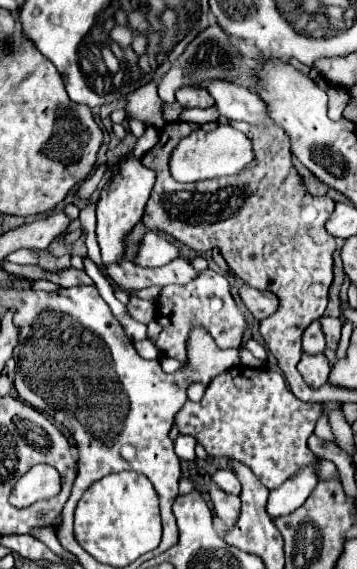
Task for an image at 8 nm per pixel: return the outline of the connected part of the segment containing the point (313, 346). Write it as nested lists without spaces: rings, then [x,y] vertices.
[[[314,320],[314,322],[304,330],[302,348],[304,348],[304,352],[308,352],[308,354],[316,354],[316,352],[322,352],[322,350],[326,348],[320,320]]]

